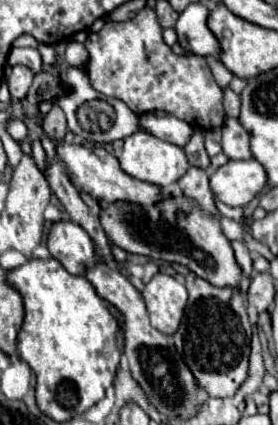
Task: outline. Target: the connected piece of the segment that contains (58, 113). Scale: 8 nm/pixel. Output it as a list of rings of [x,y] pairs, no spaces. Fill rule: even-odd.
[[[53,103],[51,111],[43,117],[41,127],[43,127],[43,131],[45,131],[45,135],[49,139],[63,139],[65,137],[67,121],[65,121],[65,115],[63,115],[63,111],[61,111],[61,107],[57,103]]]

